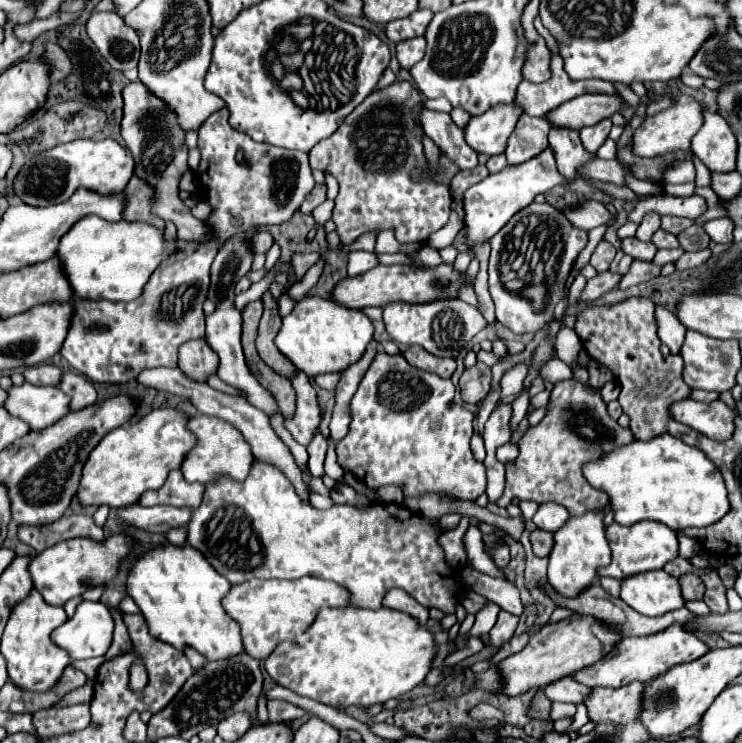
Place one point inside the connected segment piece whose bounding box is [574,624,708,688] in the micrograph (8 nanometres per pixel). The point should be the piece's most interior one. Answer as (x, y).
(643, 659)

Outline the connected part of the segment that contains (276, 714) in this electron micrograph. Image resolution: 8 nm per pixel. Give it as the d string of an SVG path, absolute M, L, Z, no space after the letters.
M268 700L268 714L270 722L290 722L302 718L306 712L286 700Z

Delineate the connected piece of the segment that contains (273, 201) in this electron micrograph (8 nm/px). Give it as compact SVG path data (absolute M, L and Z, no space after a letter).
M226 108L208 116L198 128L198 148L202 162L196 176L208 192L208 202L214 208L208 224L212 224L220 236L236 236L248 228L290 220L300 208L304 196L314 188L308 154L252 142L250 136L236 132L228 124Z

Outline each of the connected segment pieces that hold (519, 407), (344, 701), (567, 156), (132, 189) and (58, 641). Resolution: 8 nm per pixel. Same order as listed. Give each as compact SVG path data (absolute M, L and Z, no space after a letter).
M522 392L522 394L514 400L512 410L514 410L514 414L512 414L512 434L514 434L514 432L518 430L518 424L524 420L524 416L526 416L526 412L528 412L528 394L526 394L526 392Z
M356 606L322 608L308 630L290 636L274 648L274 652L264 662L264 668L280 686L286 686L300 696L308 696L336 708L346 708L352 704L370 708L374 704L384 704L386 700L396 698L420 684L430 670L434 652L436 646L432 634L402 612L390 608L368 610Z
M552 126L550 134L548 134L548 142L556 156L558 172L562 176L566 176L568 180L574 180L576 168L580 168L580 164L584 164L584 160L592 158L592 154L584 152L584 146L580 144L580 136L572 128Z
M132 176L124 192L128 196L128 204L124 208L124 220L130 220L130 222L138 220L138 222L148 222L156 228L164 228L164 220L152 214L152 204L154 204L152 196L156 194L156 190L150 184L146 184L138 176Z
M82 602L76 614L52 632L52 642L68 652L70 660L104 656L112 644L114 620L102 602Z

